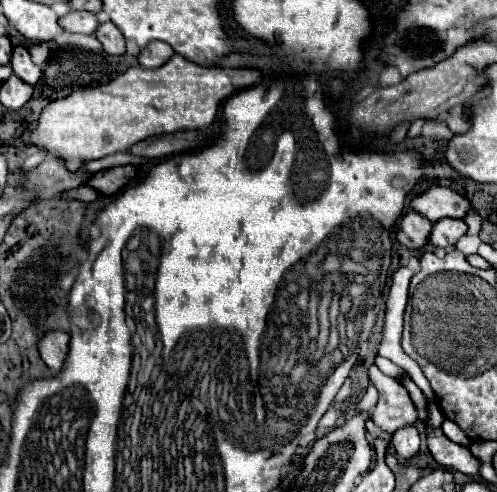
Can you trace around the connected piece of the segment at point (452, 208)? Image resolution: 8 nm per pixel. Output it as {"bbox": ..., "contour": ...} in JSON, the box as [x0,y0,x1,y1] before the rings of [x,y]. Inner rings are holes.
{"bbox":[411,186,469,222],"contour":[[[431,186],[411,200],[411,208],[423,214],[427,220],[437,222],[441,218],[463,218],[469,210],[469,200],[451,188]]]}

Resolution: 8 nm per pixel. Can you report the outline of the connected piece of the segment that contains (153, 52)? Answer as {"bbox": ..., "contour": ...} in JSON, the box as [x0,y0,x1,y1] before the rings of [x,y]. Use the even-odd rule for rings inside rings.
{"bbox":[139,40,175,68],"contour":[[[155,40],[155,42],[151,42],[147,48],[141,50],[141,54],[139,54],[139,64],[141,64],[143,68],[159,68],[159,66],[163,66],[173,54],[175,54],[175,52],[173,52],[173,48],[171,48],[169,44],[163,44],[163,42]]]}

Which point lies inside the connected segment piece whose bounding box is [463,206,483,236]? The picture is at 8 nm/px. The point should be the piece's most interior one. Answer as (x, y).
(473, 220)

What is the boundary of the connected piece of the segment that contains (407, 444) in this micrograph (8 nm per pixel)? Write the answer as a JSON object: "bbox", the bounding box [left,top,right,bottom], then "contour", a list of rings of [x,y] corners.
{"bbox":[393,426,421,460],"contour":[[[407,426],[407,428],[397,430],[393,434],[393,446],[395,446],[395,452],[399,458],[411,460],[419,452],[419,446],[421,446],[421,438],[419,438],[417,428]]]}

